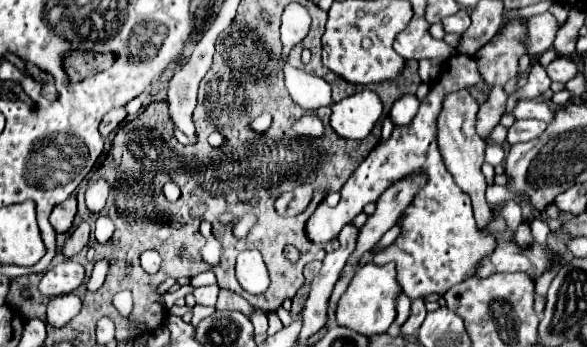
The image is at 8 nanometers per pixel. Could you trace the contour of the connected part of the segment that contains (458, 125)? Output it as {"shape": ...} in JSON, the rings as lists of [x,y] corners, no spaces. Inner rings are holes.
{"shape":[[[462,89],[456,93],[448,93],[444,103],[442,103],[442,111],[438,115],[438,131],[436,131],[436,139],[438,139],[438,147],[442,153],[442,159],[448,167],[448,171],[454,175],[456,185],[468,193],[468,197],[472,199],[472,207],[474,207],[474,217],[480,223],[478,227],[482,231],[486,231],[486,223],[490,219],[490,209],[488,203],[484,199],[484,189],[486,189],[486,179],[480,171],[482,163],[484,163],[484,139],[480,139],[480,135],[476,133],[476,113],[478,113],[478,103],[472,99],[472,95]]]}

